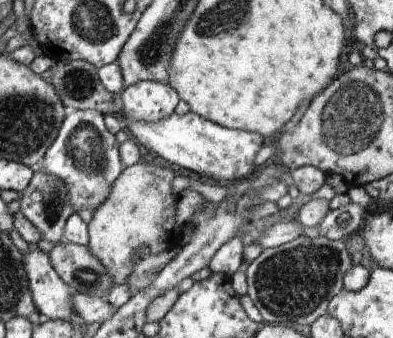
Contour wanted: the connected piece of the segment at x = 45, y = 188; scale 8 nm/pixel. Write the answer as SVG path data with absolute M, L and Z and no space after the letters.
M35 168L28 187L24 189L20 199L20 211L34 227L38 228L42 239L57 244L62 241L64 224L75 211L68 199L68 190L64 181L53 178L46 171Z

